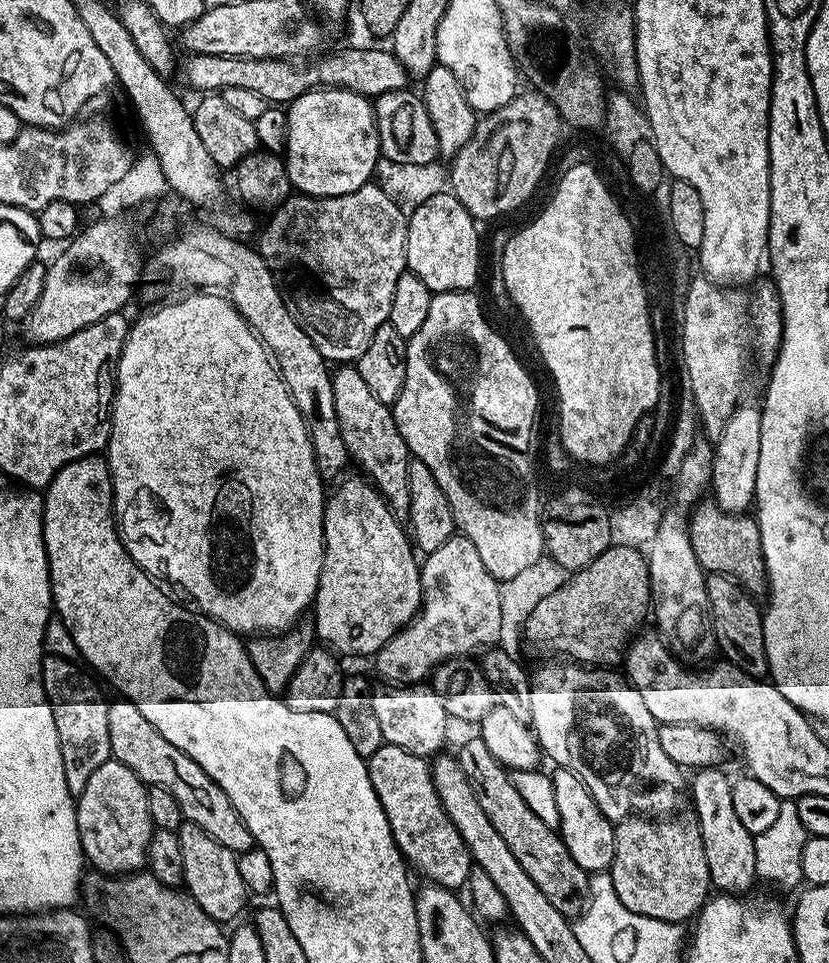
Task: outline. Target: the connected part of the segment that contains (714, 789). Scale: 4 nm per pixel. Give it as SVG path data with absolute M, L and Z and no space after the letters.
M723 767L702 768L693 771L690 776L690 804L696 807L695 827L700 830L702 846L706 850L706 866L710 866L711 887L724 894L744 894L752 883L757 883L755 868L755 842L753 835L748 833L734 810L734 796L732 794L733 781L728 780Z

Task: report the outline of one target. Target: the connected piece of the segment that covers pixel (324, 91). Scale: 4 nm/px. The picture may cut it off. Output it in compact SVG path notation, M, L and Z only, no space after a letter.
M316 88L313 92L302 94L297 100L287 105L287 132L285 134L284 149L282 151L282 159L286 166L286 174L290 178L293 189L297 193L305 196L341 196L342 194L350 194L354 190L358 190L362 185L369 183L373 179L372 176L376 172L376 163L381 163L380 155L380 139L378 138L378 130L376 129L376 114L374 104L367 96L360 96L356 92L351 92L349 88Z

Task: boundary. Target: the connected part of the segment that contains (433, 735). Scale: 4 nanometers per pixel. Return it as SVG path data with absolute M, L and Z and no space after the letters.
M424 682L384 687L388 688L377 687L372 694L374 711L380 722L384 743L402 746L402 750L415 756L435 757L448 740L450 717L443 706L443 698Z

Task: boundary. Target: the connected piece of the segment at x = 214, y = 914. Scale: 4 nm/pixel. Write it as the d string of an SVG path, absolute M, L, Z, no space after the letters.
M187 822L180 825L178 829L180 845L182 846L182 870L184 871L183 887L211 920L225 922L224 920L235 921L244 903L250 900L249 890L238 872L237 853L226 850L206 830Z

